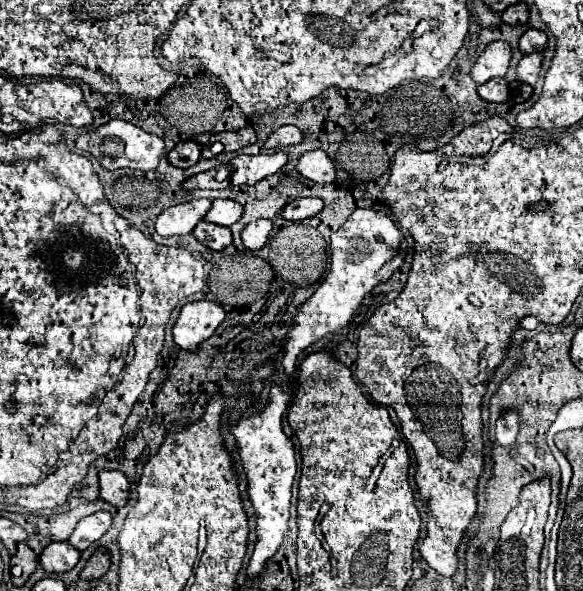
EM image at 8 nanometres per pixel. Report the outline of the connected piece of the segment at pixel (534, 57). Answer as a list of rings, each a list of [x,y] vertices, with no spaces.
[[[526,54],[516,68],[516,74],[522,82],[526,84],[536,84],[538,74],[540,74],[540,62],[542,62],[542,54]]]

